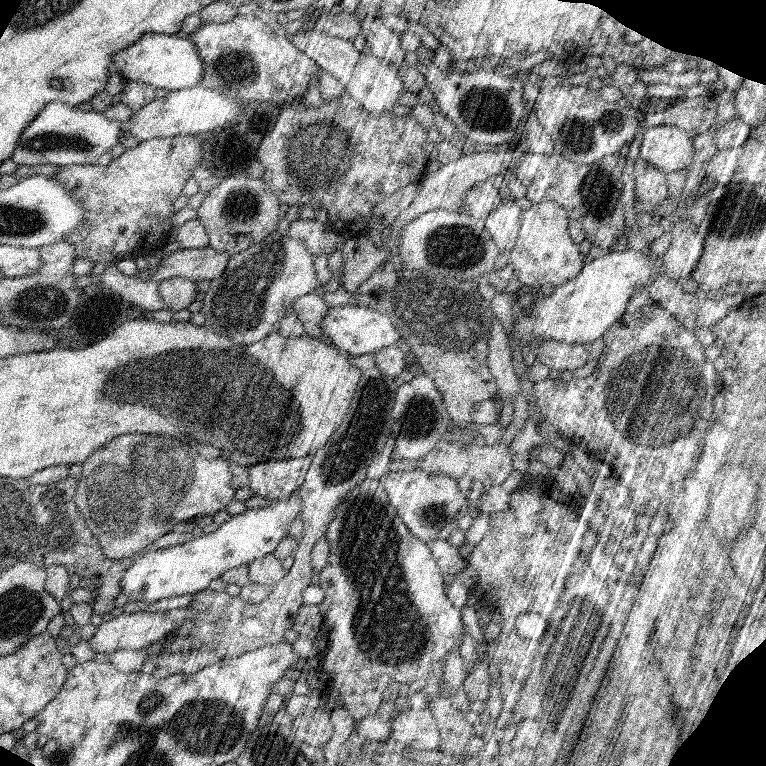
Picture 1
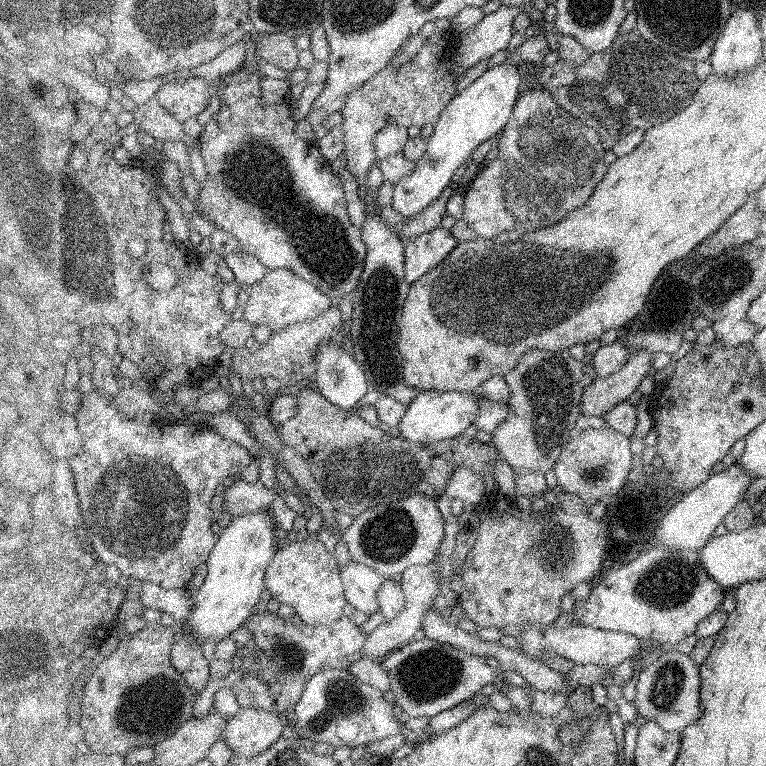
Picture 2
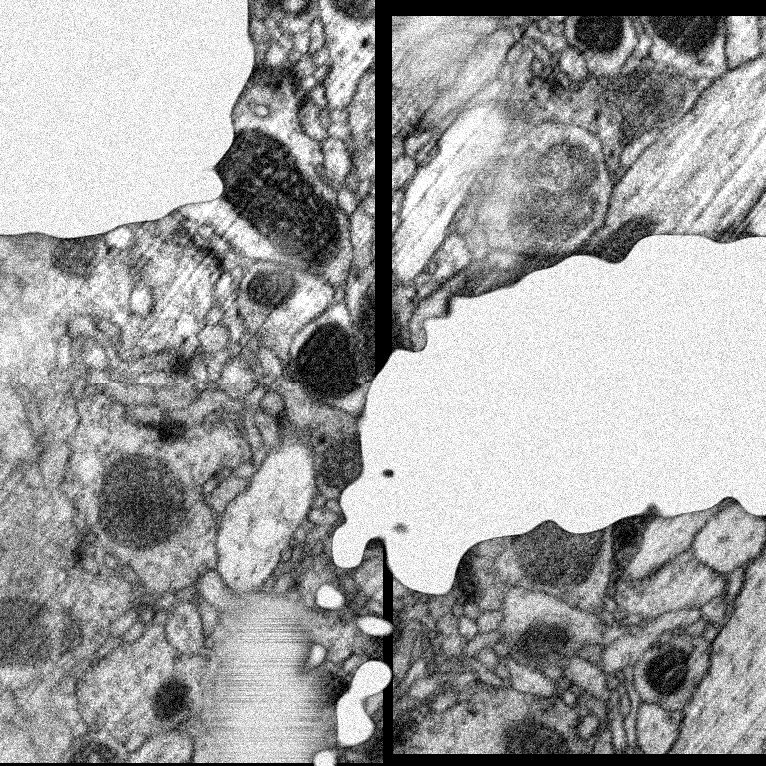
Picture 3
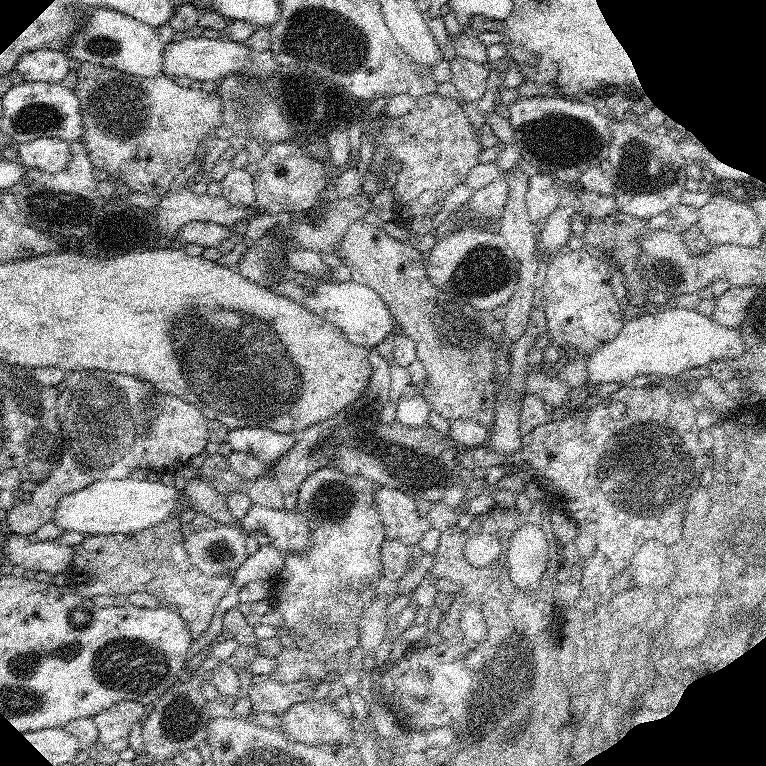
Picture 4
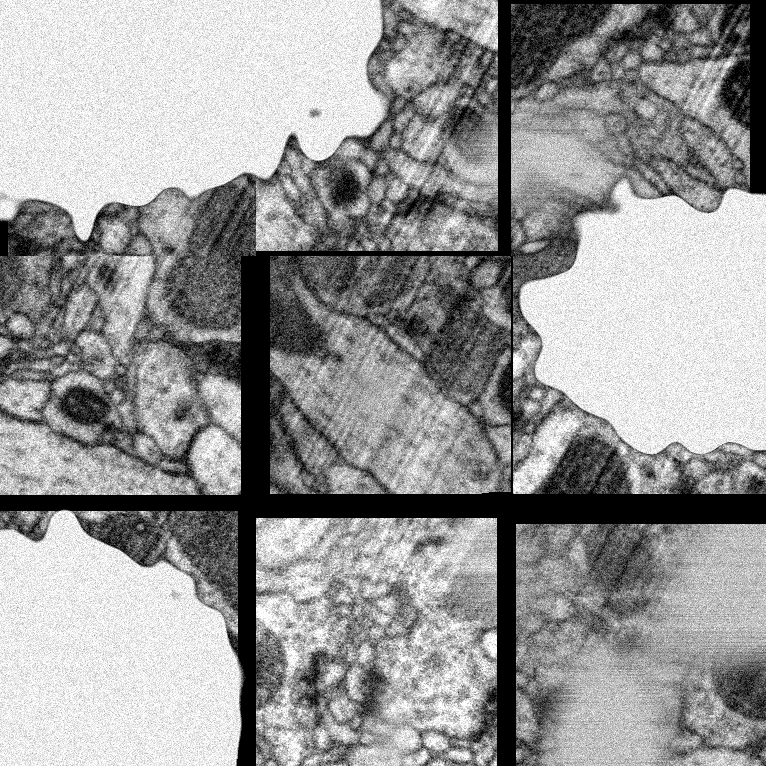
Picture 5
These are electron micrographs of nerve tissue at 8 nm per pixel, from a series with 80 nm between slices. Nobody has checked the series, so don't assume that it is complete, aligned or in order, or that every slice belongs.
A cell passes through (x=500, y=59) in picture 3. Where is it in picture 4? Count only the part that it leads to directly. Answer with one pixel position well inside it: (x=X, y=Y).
(x=47, y=556)

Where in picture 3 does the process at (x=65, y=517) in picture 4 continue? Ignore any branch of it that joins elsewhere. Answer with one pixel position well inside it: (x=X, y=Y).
(x=430, y=208)

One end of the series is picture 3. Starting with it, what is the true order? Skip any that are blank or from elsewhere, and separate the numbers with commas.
3, 5, 1, 2, 4

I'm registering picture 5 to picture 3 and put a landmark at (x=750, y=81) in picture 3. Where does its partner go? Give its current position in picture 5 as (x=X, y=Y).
(x=480, y=450)

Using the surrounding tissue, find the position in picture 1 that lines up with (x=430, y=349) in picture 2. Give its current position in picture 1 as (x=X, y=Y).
(x=325, y=389)

